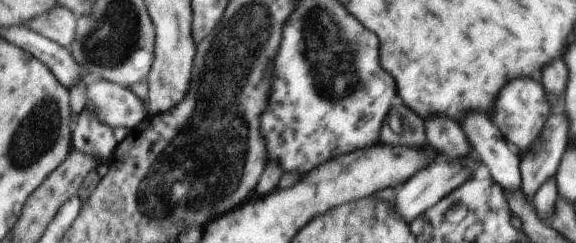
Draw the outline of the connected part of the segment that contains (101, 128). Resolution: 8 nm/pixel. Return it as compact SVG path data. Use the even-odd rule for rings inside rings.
M84 109L73 127L73 149L109 160L119 143L114 131L109 124L100 121L91 109Z

